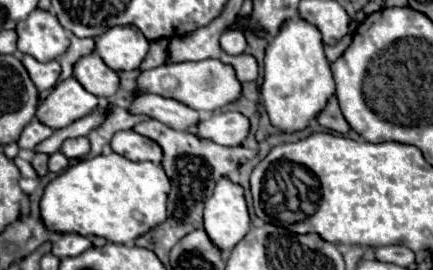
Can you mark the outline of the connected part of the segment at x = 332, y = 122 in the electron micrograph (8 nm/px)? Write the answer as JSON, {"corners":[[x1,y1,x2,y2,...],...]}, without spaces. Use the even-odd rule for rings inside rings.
{"corners":[[335,96,327,102,325,110,317,116,317,122,319,122,321,126,333,130,333,132,339,132,339,134,347,134,347,132,351,130,349,124,347,124,347,120,343,118,343,114,341,114,341,110,339,110,339,104,337,104,337,98,335,98]]}

